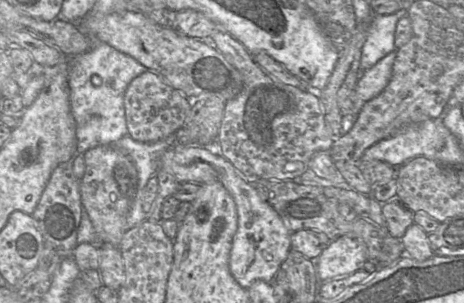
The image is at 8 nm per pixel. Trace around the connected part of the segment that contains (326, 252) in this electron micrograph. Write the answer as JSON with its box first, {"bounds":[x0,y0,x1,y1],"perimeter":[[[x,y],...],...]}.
{"bounds":[314,236,367,283],"perimeter":[[[350,236],[331,240],[314,260],[320,283],[354,273],[367,262],[364,242]]]}

